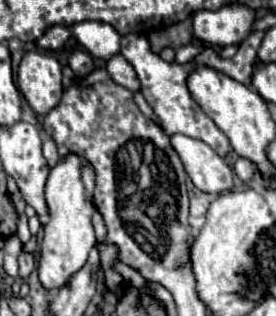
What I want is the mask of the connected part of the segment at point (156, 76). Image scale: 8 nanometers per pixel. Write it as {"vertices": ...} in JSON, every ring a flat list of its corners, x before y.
{"vertices":[[126,34,122,36,120,42,120,54,134,66,138,80,140,80,140,90,146,98,146,102,150,104,150,108,154,110,154,114,160,118,160,128,172,136,172,134,186,134,190,138,198,138,202,142,206,142,218,156,226,156,230,152,230,142,226,138,226,134,222,134,222,130,218,130,218,126,214,124,214,120,210,120,200,106,192,100,188,88,186,88,186,76,192,70,192,64,170,64,164,62,158,54,154,54,148,46,146,36,142,34]]}

